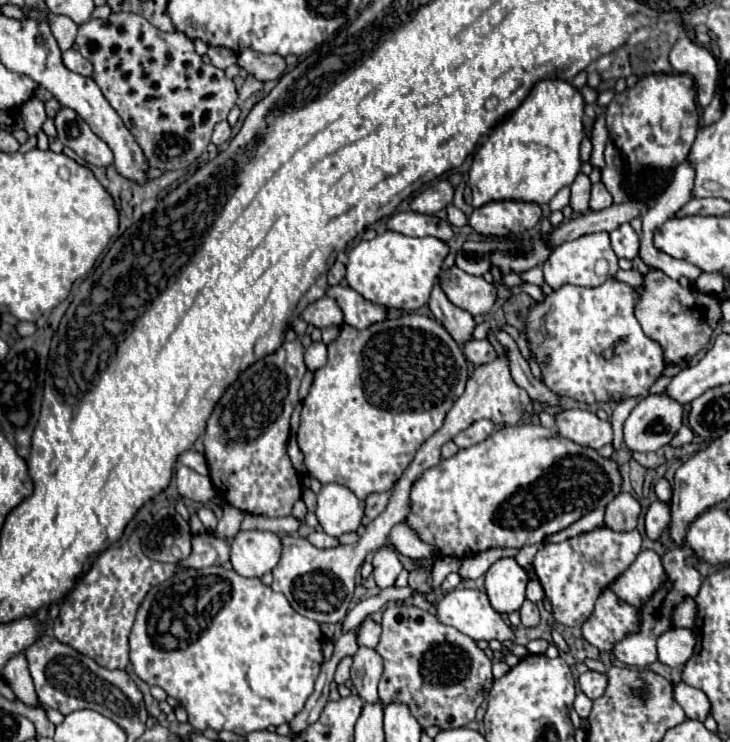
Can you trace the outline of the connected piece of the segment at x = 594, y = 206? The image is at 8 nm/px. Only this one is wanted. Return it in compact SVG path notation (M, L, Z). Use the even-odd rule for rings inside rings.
M599 181L599 183L595 183L593 185L593 189L591 189L591 201L589 201L589 209L591 211L601 211L601 209L605 209L605 207L609 207L613 201L611 201L611 195L607 193L607 189L605 189L605 185Z

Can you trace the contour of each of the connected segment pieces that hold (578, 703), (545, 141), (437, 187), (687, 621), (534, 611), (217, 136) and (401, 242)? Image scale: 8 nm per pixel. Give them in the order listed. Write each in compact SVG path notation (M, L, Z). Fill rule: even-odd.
M577 693L577 699L575 699L573 707L575 707L575 711L579 713L579 717L581 717L581 719L585 719L585 717L589 717L589 713L591 713L593 701L591 701L589 697L585 697L583 693Z
M543 79L533 85L525 101L499 121L469 167L472 206L489 201L521 199L549 203L559 189L571 185L581 171L579 147L585 137L585 99L565 79Z
M439 179L411 201L411 209L423 215L435 215L437 211L445 209L451 201L453 201L453 187L449 185L447 179Z
M689 597L685 599L673 613L673 625L675 627L685 627L685 629L691 629L693 627L693 621L695 621L695 615L697 615L697 605L695 601Z
M525 601L519 613L521 613L521 621L525 627L537 627L539 625L539 609L535 603Z
M221 121L221 123L217 123L215 125L215 131L213 131L213 143L217 145L217 147L221 147L223 143L227 143L229 141L229 137L231 137L231 127L229 127L229 123L227 121Z
M385 231L371 241L361 241L349 253L347 283L363 299L385 305L387 309L417 311L429 301L431 287L441 271L441 261L449 253L447 243L437 237L405 237L395 231Z

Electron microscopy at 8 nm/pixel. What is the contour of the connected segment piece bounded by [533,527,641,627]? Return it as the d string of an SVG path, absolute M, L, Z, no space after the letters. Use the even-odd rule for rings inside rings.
M599 527L563 543L547 543L537 551L533 569L541 581L545 595L553 603L553 617L569 627L581 627L593 611L593 603L603 589L609 587L615 577L619 577L639 555L641 535L633 531L613 531L609 527Z

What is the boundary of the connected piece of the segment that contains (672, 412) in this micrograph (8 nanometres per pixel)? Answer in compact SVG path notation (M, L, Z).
M665 393L649 395L637 403L625 421L625 445L639 453L657 451L679 431L681 419L683 405L675 403Z

